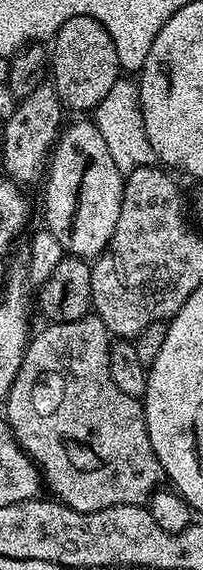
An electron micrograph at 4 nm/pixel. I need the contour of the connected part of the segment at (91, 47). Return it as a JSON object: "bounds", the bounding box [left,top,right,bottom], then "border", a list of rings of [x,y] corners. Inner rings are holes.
{"bounds":[49,16,121,111],"border":[[[73,16],[61,24],[53,45],[49,50],[49,80],[55,85],[57,96],[68,111],[94,111],[95,106],[105,100],[105,92],[109,92],[121,76],[117,48],[113,48],[109,32],[105,32],[93,16]]]}

